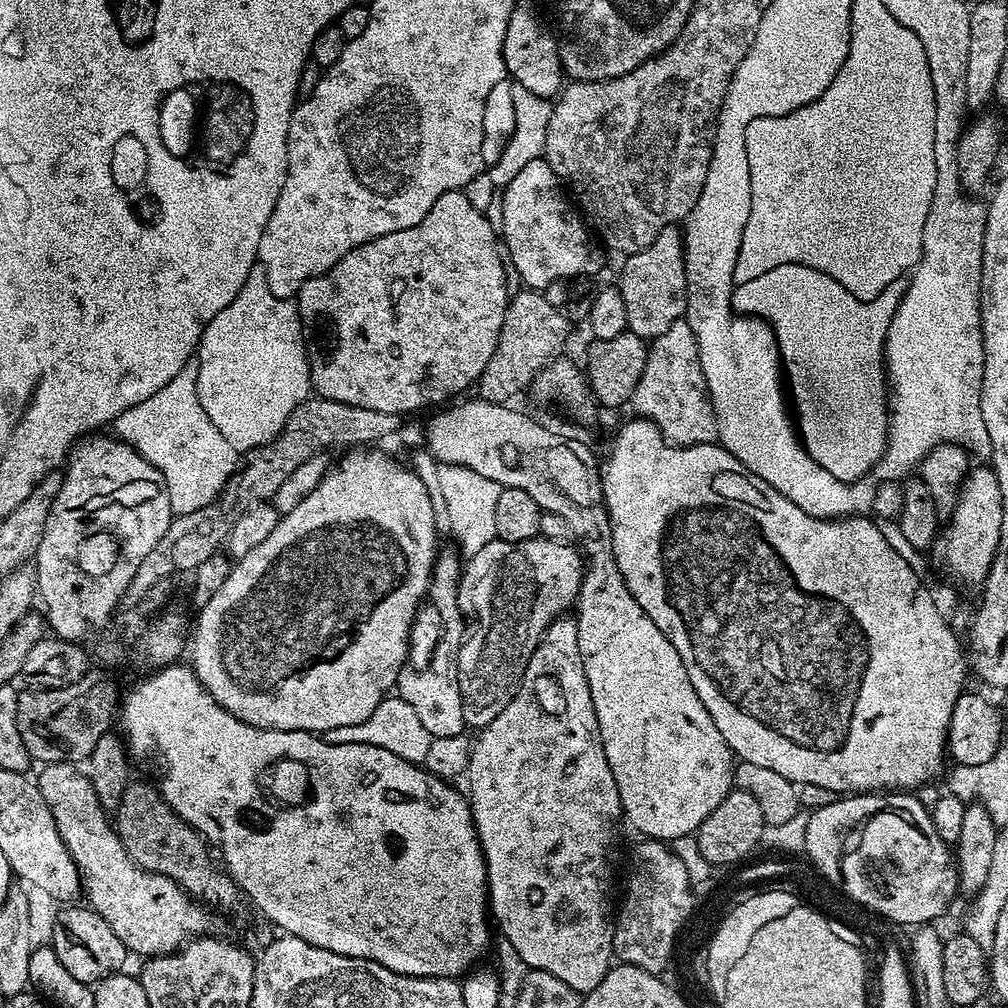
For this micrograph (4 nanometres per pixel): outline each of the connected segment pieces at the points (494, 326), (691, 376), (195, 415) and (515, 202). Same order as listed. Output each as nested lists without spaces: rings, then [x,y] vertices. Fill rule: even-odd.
[[[463,190],[447,192],[442,194],[442,198],[438,198],[438,202],[434,202],[434,206],[430,206],[430,214],[426,214],[426,218],[418,222],[418,226],[410,226],[406,230],[398,230],[382,238],[374,238],[350,250],[330,270],[310,278],[300,287],[294,299],[296,308],[300,312],[304,345],[308,351],[308,365],[312,371],[312,386],[317,397],[349,403],[350,406],[360,406],[363,409],[408,414],[408,412],[418,411],[419,408],[428,408],[431,404],[443,405],[456,398],[451,396],[466,391],[471,384],[473,387],[479,381],[486,362],[490,362],[490,354],[494,354],[494,346],[498,346],[502,318],[506,314],[506,306],[510,299],[508,276],[504,273],[506,260],[498,243],[497,229],[496,232],[492,229],[492,224],[487,218],[485,213],[470,206],[470,201]]]
[[[680,319],[658,339],[648,344],[646,370],[638,378],[638,386],[630,401],[635,415],[647,418],[659,428],[665,440],[677,445],[711,444],[717,439],[716,415],[696,349],[696,335],[687,319]]]
[[[193,358],[158,390],[158,394],[130,406],[130,410],[114,422],[115,435],[162,474],[170,494],[173,517],[215,505],[220,491],[238,467],[236,448],[218,434],[218,426],[206,418],[206,410],[202,410],[198,402],[197,378],[198,359]]]
[[[541,158],[529,162],[506,185],[503,192],[502,240],[506,245],[506,256],[511,267],[513,264],[517,274],[528,283],[525,285],[529,289],[544,290],[547,289],[547,284],[552,284],[563,276],[575,278],[589,271],[587,268],[596,260],[592,253],[593,237],[590,235],[589,225],[571,203],[568,205],[563,200],[563,196],[566,196],[565,189],[561,187],[560,180],[547,160]]]

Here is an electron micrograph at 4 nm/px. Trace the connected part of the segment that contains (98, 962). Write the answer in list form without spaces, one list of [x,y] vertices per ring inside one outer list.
[[[64,906],[52,924],[50,946],[58,954],[58,962],[78,978],[78,982],[89,986],[95,985],[108,976],[117,975],[120,968],[130,959],[128,947],[120,941],[118,934],[106,926],[106,922],[97,912],[87,906]]]

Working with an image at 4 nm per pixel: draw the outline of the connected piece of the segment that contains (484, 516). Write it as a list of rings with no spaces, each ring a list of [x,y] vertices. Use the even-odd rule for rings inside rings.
[[[437,463],[435,467],[437,488],[435,491],[438,493],[443,515],[444,512],[448,515],[448,528],[452,531],[457,546],[460,547],[461,557],[467,558],[478,554],[478,550],[482,550],[486,542],[497,539],[494,508],[497,505],[501,486],[490,478],[482,478],[482,474],[474,474],[474,470],[466,466]]]

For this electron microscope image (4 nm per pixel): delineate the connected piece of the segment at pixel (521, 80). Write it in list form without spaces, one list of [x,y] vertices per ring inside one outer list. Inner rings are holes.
[[[524,2],[517,3],[516,9],[510,14],[510,22],[506,26],[504,67],[507,75],[515,83],[526,86],[526,90],[545,98],[555,97],[566,80],[564,67],[560,61],[557,37],[555,35],[552,37],[544,29],[544,24],[536,17],[535,10],[527,8]]]

